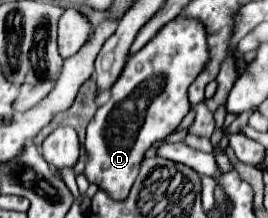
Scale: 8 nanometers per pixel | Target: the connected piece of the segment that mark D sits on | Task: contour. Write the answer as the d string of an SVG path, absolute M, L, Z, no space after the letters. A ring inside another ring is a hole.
M176 16L174 20L170 20L140 52L130 56L120 78L110 88L110 100L96 110L96 116L88 124L86 142L84 142L88 154L88 164L84 168L86 180L90 184L96 184L100 190L104 190L112 200L118 202L126 200L144 162L146 150L150 150L154 142L170 136L180 126L184 116L190 112L188 88L208 62L210 62L210 52L206 40L206 26L200 20L186 16Z

